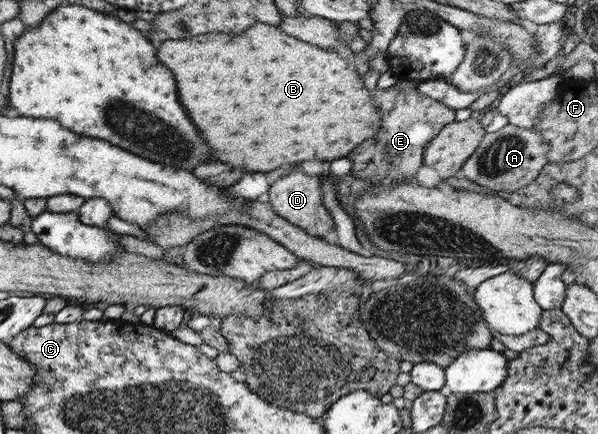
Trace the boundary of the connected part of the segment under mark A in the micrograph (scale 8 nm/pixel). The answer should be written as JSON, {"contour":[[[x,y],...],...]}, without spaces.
{"contour":[[[507,123],[497,132],[485,133],[473,154],[461,165],[460,179],[471,180],[494,191],[515,192],[531,182],[546,165],[548,142],[533,129]]]}

